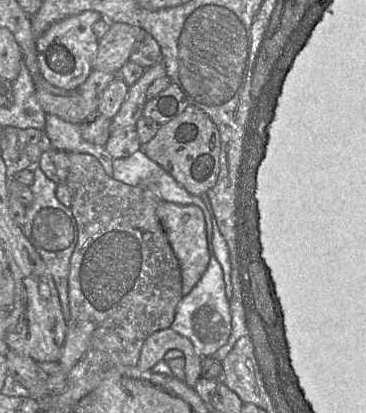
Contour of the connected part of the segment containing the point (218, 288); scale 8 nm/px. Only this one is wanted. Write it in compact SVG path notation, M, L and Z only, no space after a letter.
M203 193L199 197L201 197L206 207L202 207L199 204L194 205L202 210L205 218L210 261L199 282L188 295L182 298L170 328L177 334L188 338L192 342L196 353L205 358L214 355L228 340L231 332L231 315L226 297L222 268L217 261L213 249L213 230L210 215L214 215L214 212L207 193Z

